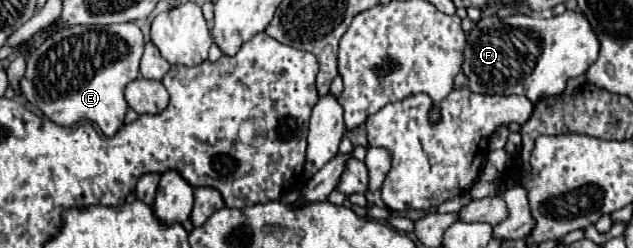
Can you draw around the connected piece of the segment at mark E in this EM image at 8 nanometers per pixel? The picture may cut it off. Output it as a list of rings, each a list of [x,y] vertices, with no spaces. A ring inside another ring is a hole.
[[[135,23],[65,27],[51,35],[39,49],[31,51],[21,91],[53,123],[75,125],[79,121],[93,121],[107,137],[113,137],[129,109],[123,91],[127,83],[139,77],[143,45],[143,33]]]

